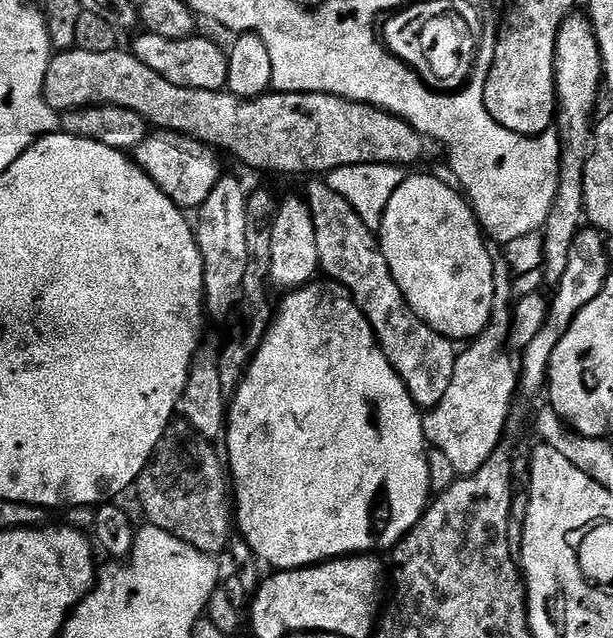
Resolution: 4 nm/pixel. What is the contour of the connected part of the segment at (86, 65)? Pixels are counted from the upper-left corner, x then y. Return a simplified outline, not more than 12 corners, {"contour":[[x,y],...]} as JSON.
{"contour":[[56,52],[56,111],[116,105],[267,173],[417,164],[427,138],[328,93],[177,87]]}

